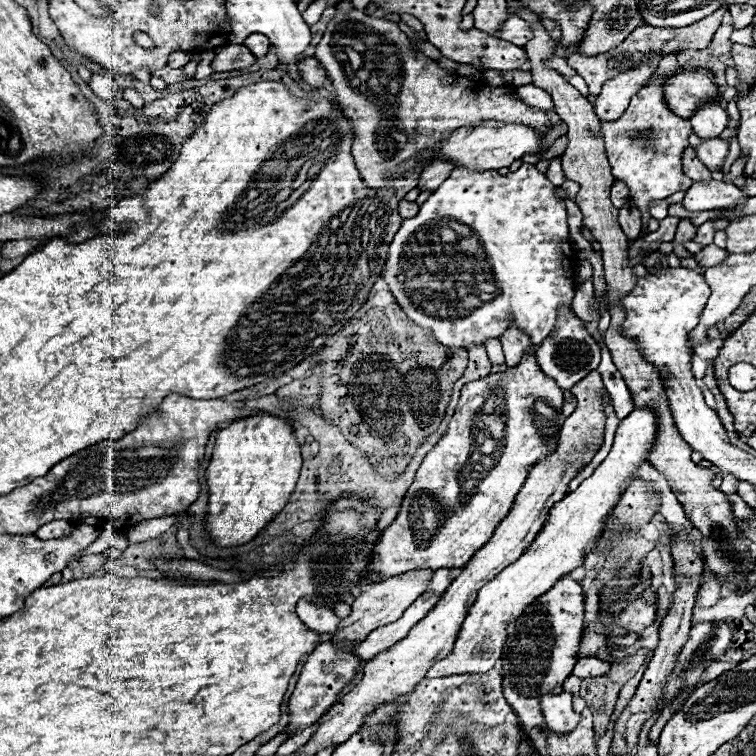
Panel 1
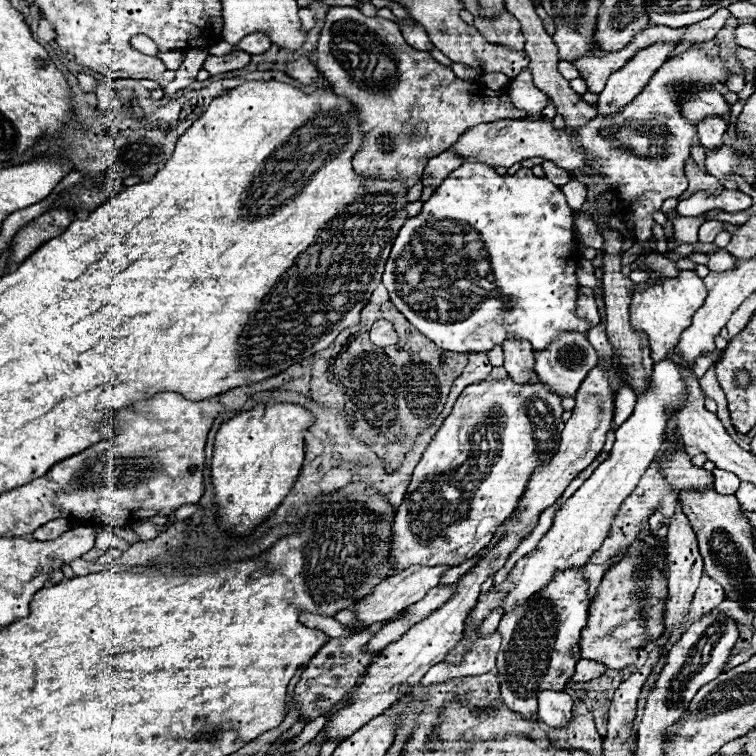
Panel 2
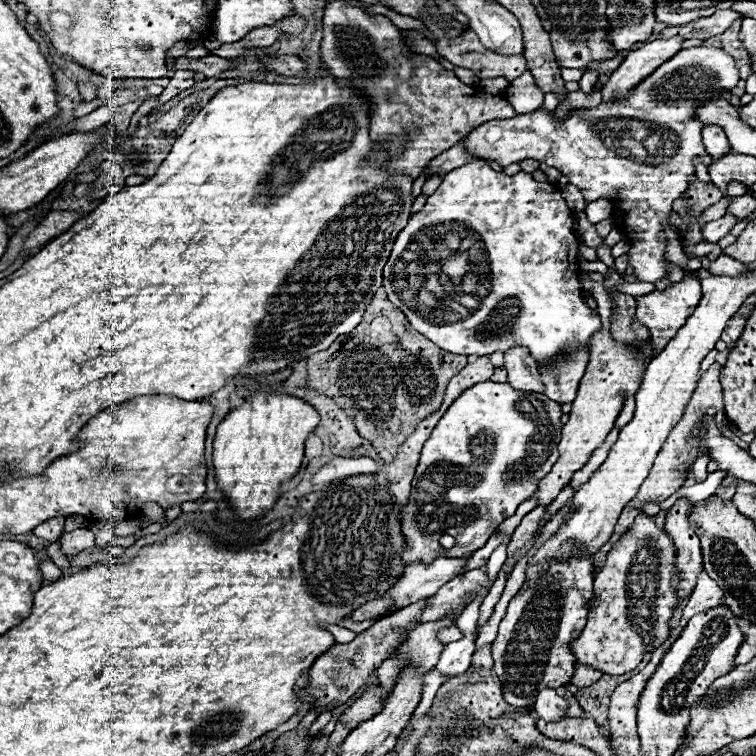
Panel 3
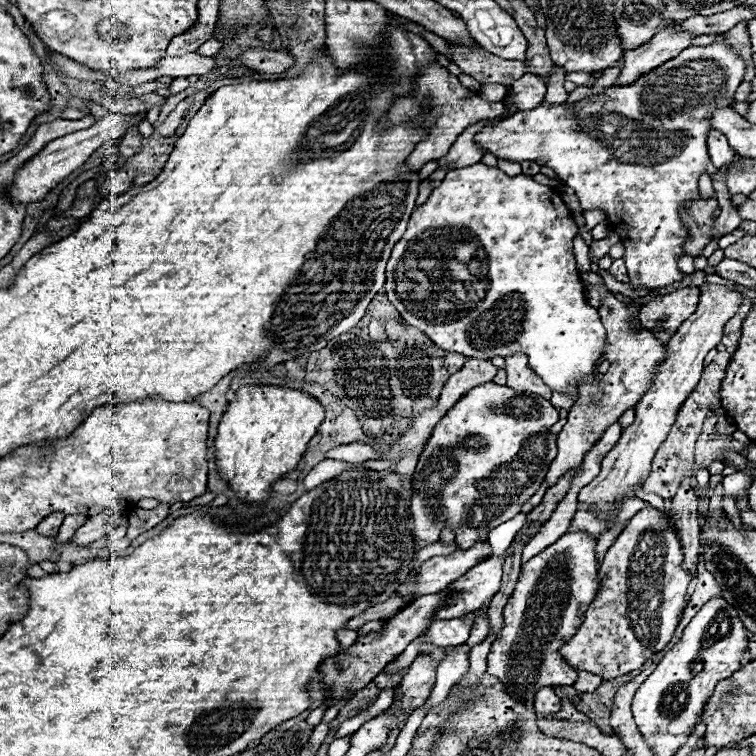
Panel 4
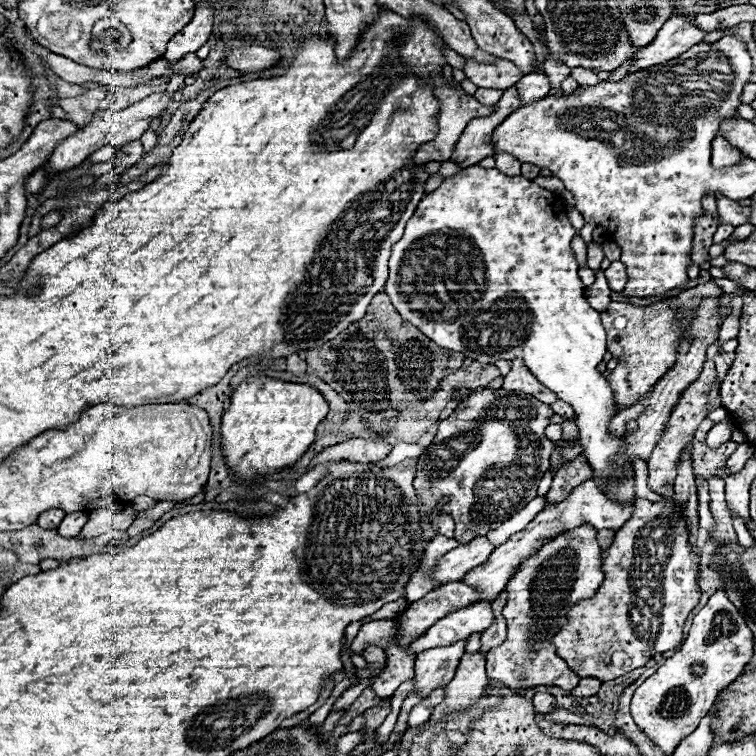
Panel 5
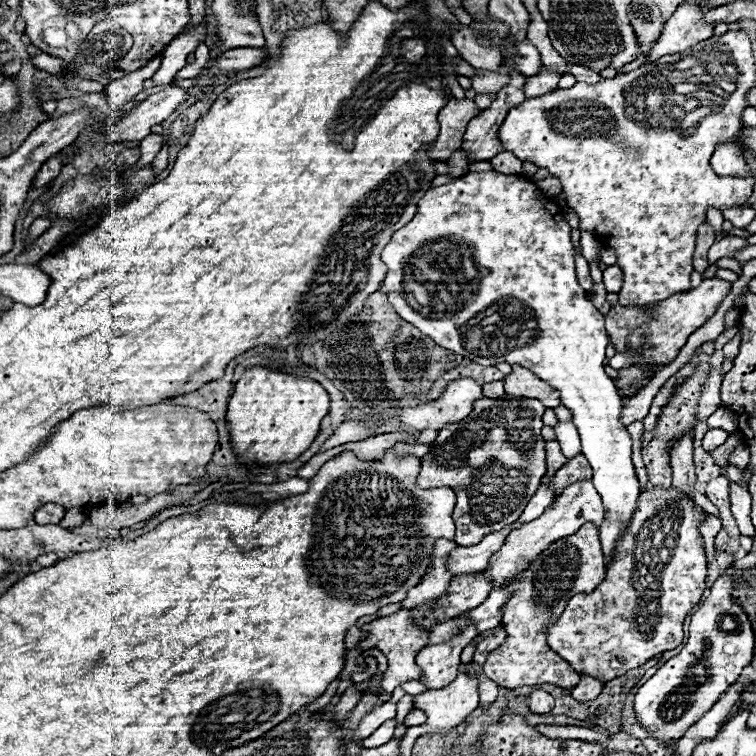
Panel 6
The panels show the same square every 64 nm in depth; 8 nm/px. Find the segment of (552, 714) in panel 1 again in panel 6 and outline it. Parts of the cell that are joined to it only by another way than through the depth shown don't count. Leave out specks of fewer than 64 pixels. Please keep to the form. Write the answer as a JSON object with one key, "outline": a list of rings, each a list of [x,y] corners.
{"outline":[[[532,690],[528,696],[528,708],[534,714],[548,714],[554,708],[554,698],[544,690]]]}

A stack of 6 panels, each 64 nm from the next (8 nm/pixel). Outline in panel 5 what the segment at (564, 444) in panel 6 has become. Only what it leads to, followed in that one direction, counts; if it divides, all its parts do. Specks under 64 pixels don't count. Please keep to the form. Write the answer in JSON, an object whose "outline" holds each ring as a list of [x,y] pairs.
{"outline":[[[570,420],[562,422],[562,440],[564,442],[576,442],[578,440],[578,428],[574,422],[570,422]]]}

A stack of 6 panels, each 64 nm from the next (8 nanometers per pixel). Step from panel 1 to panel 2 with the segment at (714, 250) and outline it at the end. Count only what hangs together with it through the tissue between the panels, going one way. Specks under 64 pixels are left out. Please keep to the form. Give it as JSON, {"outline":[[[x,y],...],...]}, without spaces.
{"outline":[[[718,250],[716,254],[708,256],[708,268],[712,272],[726,272],[726,270],[734,270],[736,268],[736,258],[732,258],[726,250]]]}

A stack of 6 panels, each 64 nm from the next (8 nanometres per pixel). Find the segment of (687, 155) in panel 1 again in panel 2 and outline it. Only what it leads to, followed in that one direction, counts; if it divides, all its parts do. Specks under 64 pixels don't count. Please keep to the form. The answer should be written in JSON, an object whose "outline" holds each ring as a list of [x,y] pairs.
{"outline":[[[688,158],[688,162],[686,162],[686,178],[688,178],[688,190],[686,190],[678,200],[686,200],[686,196],[690,196],[690,194],[694,194],[694,192],[718,194],[718,192],[722,192],[722,188],[724,188],[714,176],[710,176],[710,174],[706,174],[706,172],[700,172],[700,170],[696,168],[696,164],[692,162],[692,158]]]}

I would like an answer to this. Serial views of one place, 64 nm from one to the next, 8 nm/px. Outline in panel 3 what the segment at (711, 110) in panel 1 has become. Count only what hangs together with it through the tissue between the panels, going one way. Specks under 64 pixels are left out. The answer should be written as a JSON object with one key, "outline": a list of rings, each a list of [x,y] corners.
{"outline":[[[706,126],[706,128],[702,130],[702,142],[704,142],[704,146],[706,146],[706,152],[708,152],[714,160],[720,160],[720,158],[724,158],[724,156],[730,152],[726,134],[722,132],[720,126]]]}

